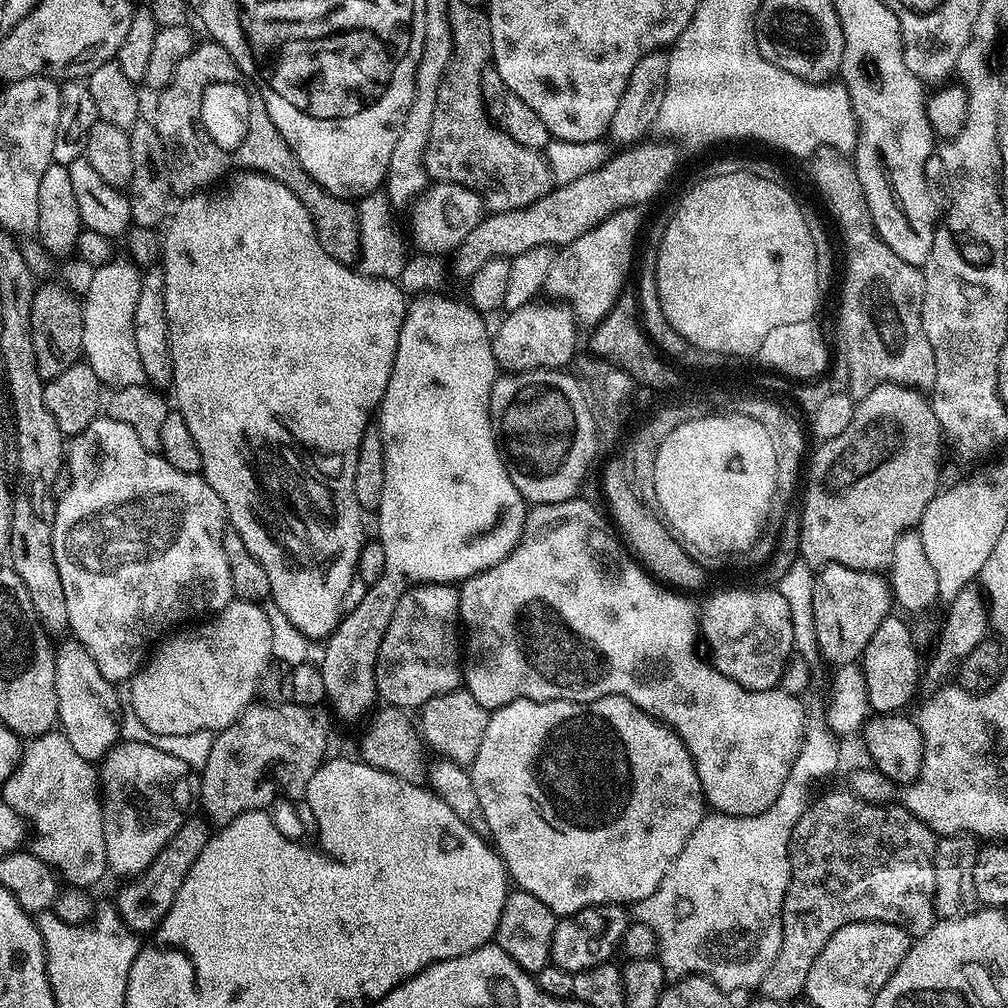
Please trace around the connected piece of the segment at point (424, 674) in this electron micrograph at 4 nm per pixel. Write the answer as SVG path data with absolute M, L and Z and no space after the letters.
M418 584L398 602L390 626L386 626L386 638L376 659L376 690L385 705L405 710L419 710L430 698L438 694L455 692L462 684L462 648L456 644L460 619L460 593L450 584Z

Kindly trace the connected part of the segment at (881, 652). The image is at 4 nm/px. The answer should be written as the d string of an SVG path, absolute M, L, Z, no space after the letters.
M889 614L884 619L882 626L874 630L874 638L866 646L862 657L862 667L866 680L866 694L868 695L868 706L876 714L896 714L912 700L912 695L916 692L916 687L922 684L922 656L916 653L916 640L912 637L912 632L908 629L908 624L904 620L899 620L896 614Z

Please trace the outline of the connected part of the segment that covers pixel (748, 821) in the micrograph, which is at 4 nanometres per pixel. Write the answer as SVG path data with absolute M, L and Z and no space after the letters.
M792 778L792 784L782 782L782 794L778 799L767 810L753 816L728 816L724 812L705 815L703 822L694 830L694 834L690 834L690 838L686 838L686 846L682 846L678 858L674 858L674 862L670 866L666 878L662 878L658 890L654 890L654 894L636 901L634 905L635 919L651 928L657 936L659 943L658 959L669 977L679 978L695 974L705 980L713 980L719 988L724 989L729 994L736 994L739 988L759 989L762 978L766 978L766 970L770 970L770 966L774 966L774 958L778 958L778 950L782 946L782 906L790 882L788 847L790 846L792 831L798 822L798 818L802 818L802 814L814 799L814 791L812 792L812 790L820 783L821 781L818 778L806 778L804 782Z

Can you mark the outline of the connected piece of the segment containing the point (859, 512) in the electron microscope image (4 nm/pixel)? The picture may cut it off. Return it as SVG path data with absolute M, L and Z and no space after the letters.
M879 384L870 390L870 394L859 397L854 418L850 418L850 426L838 434L838 438L830 438L819 445L816 453L811 453L810 463L813 465L811 492L808 494L807 512L799 515L800 522L800 552L799 555L808 565L823 566L826 564L841 564L850 570L859 572L883 573L891 565L894 554L894 544L904 532L915 529L920 523L923 511L932 499L940 492L940 444L942 448L942 433L938 426L938 418L932 409L932 401L923 391L908 388L905 384Z

